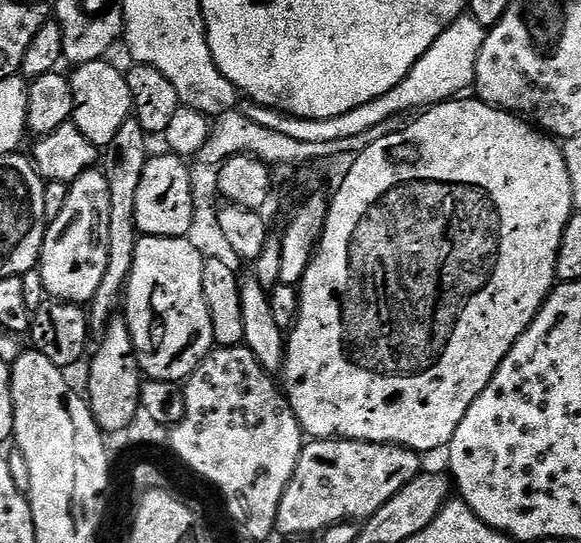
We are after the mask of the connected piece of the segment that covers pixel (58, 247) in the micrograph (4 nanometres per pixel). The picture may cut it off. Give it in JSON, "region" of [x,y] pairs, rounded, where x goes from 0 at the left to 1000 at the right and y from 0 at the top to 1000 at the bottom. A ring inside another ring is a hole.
{"region":[[[160,311],[122,337],[107,392],[81,413],[65,486],[77,538],[88,549],[110,551],[115,558],[157,558],[182,503],[188,459],[189,341],[182,341],[177,313]]]}

